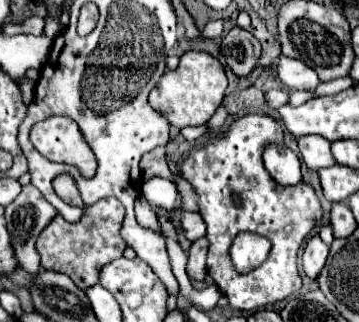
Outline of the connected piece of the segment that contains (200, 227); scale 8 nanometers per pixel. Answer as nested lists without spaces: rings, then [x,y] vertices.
[[[193,212],[181,214],[181,228],[183,228],[187,240],[191,240],[191,242],[197,238],[203,238],[207,232],[207,224],[201,218],[201,214],[193,214]]]

